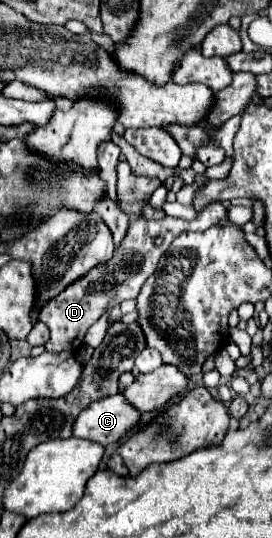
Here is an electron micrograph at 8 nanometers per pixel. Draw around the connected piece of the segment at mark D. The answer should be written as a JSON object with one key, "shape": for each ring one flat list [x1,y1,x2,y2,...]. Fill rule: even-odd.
{"shape":[[212,203,208,205,194,221,186,221,186,219,166,216,162,221,136,219,130,221,126,237,122,239,122,243,116,247,114,255,104,263,98,265,94,269,90,269,86,275,82,275,80,279,76,279,74,283,70,283,60,295,58,299,52,299,42,315,40,321,48,325,50,329,50,339,44,345,46,351,54,351,60,353,64,349,80,349,84,345,84,335,86,331,104,315,110,313,112,307,120,305,126,299,136,299,136,295,140,293,140,287,144,285,144,281,156,271,156,265,160,261,160,257,164,255,164,251,170,247,170,243,184,231,206,231,210,229,210,225,218,225,222,221,228,219,228,211,224,205,220,203],[156,235,162,235,162,245,156,245,154,239]]}

